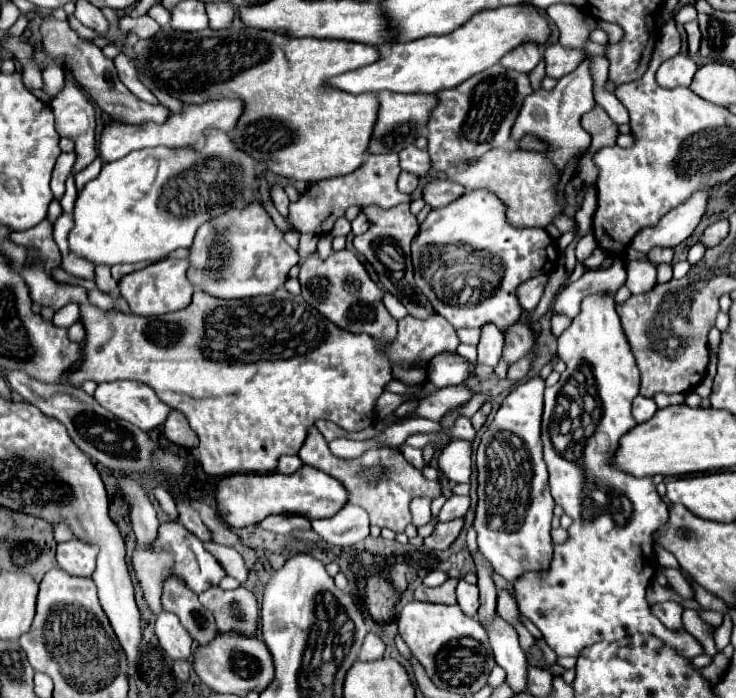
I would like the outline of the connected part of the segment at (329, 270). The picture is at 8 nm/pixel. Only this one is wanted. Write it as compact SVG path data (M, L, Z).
M332 251L328 259L308 255L306 261L300 265L300 285L304 301L316 307L326 319L330 319L338 327L354 333L368 333L380 343L388 343L396 337L396 319L382 303L382 289L370 279L368 271L352 251Z

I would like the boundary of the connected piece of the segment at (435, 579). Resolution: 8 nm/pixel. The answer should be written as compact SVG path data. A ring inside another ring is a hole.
M435 569L426 575L426 579L424 579L424 585L427 587L437 587L442 585L446 579L448 579L448 575L444 575L444 571Z

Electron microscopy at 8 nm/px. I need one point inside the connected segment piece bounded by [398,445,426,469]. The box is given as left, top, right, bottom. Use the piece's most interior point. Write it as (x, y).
(413, 455)

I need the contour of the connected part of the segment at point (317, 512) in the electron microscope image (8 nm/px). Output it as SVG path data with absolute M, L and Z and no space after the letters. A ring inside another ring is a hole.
M300 467L294 475L260 473L260 475L228 475L216 483L216 509L228 527L250 527L264 521L268 515L302 515L306 519L324 519L336 515L348 501L348 493L340 481L314 469Z

